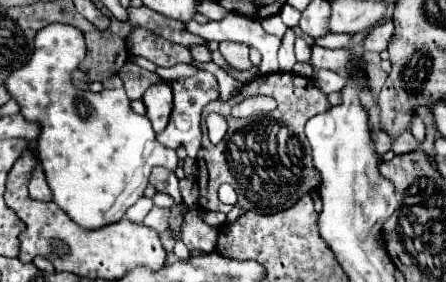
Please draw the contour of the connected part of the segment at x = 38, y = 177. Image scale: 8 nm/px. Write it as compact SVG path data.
M36 160L36 168L34 168L28 189L29 196L34 200L42 202L52 200L52 193L46 182L46 178L44 178L44 172L42 172L42 164L40 164L40 160Z

